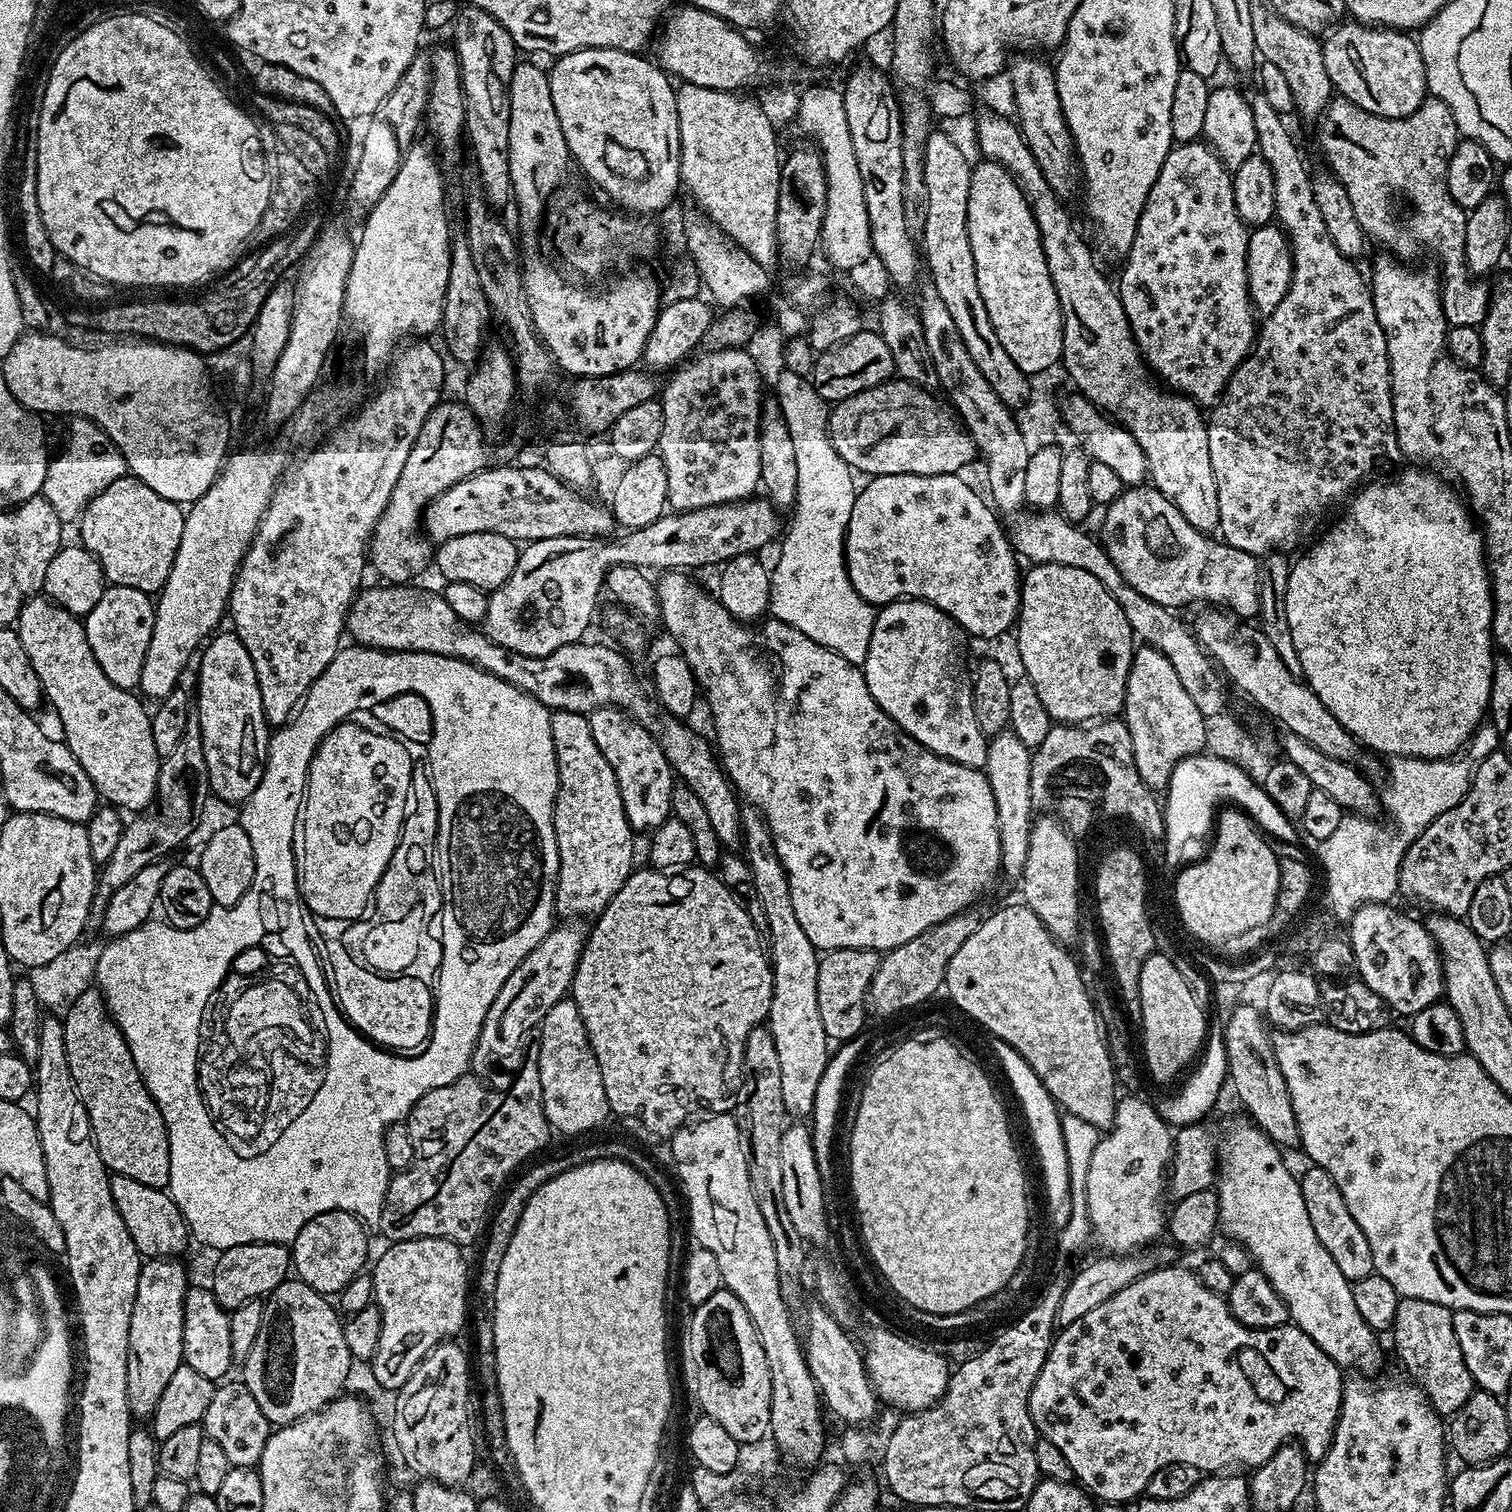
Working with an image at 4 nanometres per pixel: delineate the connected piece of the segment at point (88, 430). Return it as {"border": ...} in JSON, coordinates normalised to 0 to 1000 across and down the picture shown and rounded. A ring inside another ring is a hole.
{"border":[[[50,276],[47,278],[48,284],[45,286],[45,294],[40,302],[35,301],[32,305],[30,319],[28,326],[30,332],[38,340],[40,345],[52,345],[57,335],[73,319],[78,319],[78,316],[85,314],[85,306],[78,295],[61,278]]]}

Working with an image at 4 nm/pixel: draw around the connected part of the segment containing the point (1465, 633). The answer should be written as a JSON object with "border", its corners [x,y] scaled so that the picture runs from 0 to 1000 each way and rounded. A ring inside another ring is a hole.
{"border":[[[931,308],[924,317],[921,317],[919,320],[907,319],[903,319],[891,331],[888,337],[889,342],[879,352],[874,351],[873,358],[872,354],[866,365],[860,364],[859,366],[860,368],[858,370],[856,369],[853,377],[850,394],[851,408],[858,436],[861,438],[862,444],[861,449],[866,456],[869,456],[869,459],[872,459],[874,467],[877,467],[877,470],[880,470],[880,472],[882,472],[882,475],[885,475],[889,482],[899,490],[903,495],[910,499],[916,497],[916,501],[918,501],[921,500],[935,500],[941,503],[960,501],[965,498],[963,497],[965,495],[966,497],[970,493],[977,481],[982,478],[985,464],[988,438],[987,385],[981,367],[981,353],[978,349],[966,326],[954,314],[949,312],[942,311],[939,308]]]}

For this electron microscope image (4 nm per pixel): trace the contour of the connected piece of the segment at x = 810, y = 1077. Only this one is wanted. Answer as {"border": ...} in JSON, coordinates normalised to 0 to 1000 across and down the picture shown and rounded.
{"border":[[[492,533],[489,536],[489,546],[492,548],[491,565],[499,578],[500,593],[504,597],[504,602],[507,604],[507,624],[509,628],[511,639],[511,662],[507,679],[511,683],[515,694],[517,707],[517,728],[522,739],[534,739],[536,739],[541,716],[544,716],[549,698],[549,688],[546,681],[544,681],[544,673],[541,671],[542,632],[525,605],[522,583],[515,567],[507,541],[501,534]]]}

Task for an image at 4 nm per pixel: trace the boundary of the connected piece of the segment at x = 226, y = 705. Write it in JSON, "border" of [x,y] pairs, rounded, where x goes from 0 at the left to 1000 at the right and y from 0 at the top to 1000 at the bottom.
{"border":[[[155,419],[146,420],[141,420],[132,432],[128,468],[132,474],[140,526],[151,532],[159,533],[168,525],[171,517],[173,517],[175,505],[177,503],[179,479],[175,475],[171,448],[163,427],[160,427]]]}

